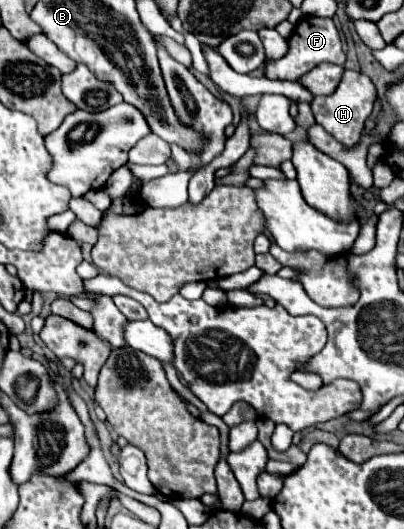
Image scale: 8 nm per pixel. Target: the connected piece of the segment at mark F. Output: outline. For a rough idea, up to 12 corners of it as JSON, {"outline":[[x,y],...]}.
{"outline":[[303,16],[289,50],[265,60],[271,80],[299,80],[321,62],[345,64],[331,18]]}

